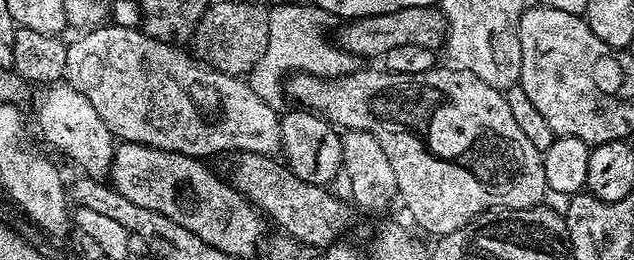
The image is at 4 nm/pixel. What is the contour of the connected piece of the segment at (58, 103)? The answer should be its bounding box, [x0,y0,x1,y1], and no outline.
[33,81,115,178]

